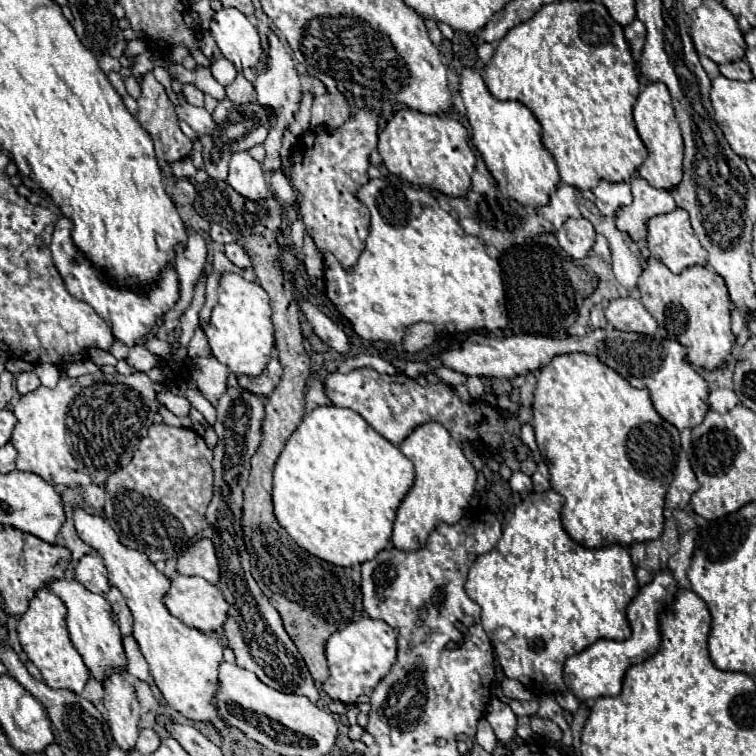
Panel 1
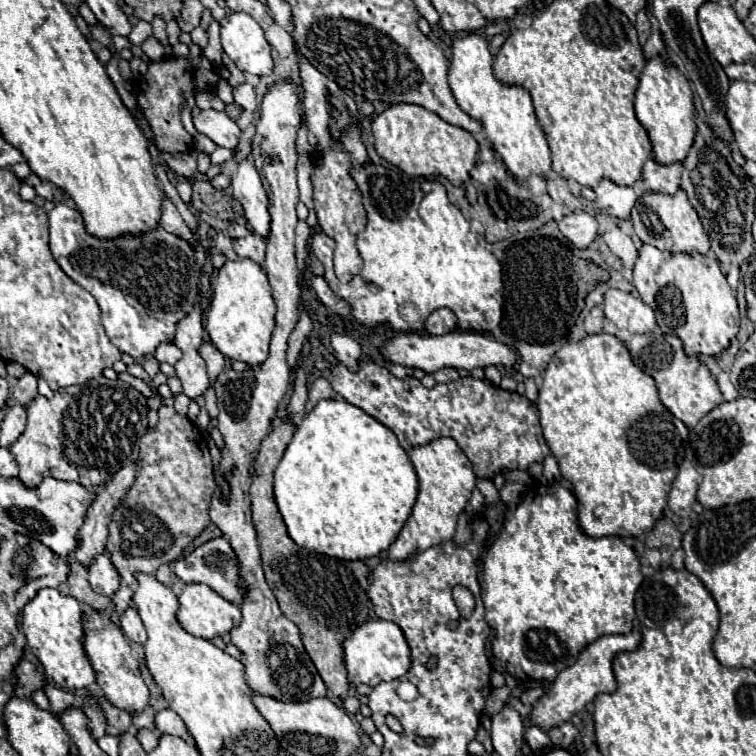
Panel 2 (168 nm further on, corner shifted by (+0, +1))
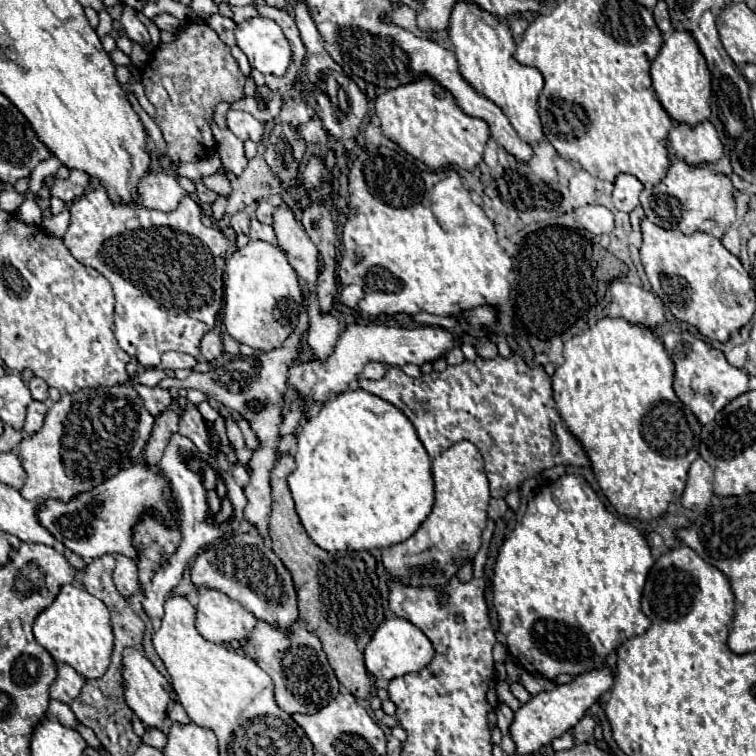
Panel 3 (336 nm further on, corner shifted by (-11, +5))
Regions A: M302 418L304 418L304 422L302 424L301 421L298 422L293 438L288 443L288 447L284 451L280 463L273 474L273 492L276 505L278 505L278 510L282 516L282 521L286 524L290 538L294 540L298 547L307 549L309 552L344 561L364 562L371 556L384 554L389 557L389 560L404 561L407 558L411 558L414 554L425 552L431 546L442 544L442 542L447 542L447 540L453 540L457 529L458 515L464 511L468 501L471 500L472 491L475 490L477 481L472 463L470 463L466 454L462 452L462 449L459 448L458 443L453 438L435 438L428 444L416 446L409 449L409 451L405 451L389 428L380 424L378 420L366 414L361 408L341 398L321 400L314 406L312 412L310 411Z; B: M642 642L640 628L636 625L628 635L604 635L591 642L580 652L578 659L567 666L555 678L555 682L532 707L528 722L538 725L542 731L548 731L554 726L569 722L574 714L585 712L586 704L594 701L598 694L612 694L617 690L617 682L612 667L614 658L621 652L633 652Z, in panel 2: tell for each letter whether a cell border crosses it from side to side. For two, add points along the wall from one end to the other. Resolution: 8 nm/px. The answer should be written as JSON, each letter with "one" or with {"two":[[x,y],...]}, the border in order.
{"A":{"two":[[407,451],[406,455],[417,476],[417,496],[409,516],[386,553]]},"B":"one"}

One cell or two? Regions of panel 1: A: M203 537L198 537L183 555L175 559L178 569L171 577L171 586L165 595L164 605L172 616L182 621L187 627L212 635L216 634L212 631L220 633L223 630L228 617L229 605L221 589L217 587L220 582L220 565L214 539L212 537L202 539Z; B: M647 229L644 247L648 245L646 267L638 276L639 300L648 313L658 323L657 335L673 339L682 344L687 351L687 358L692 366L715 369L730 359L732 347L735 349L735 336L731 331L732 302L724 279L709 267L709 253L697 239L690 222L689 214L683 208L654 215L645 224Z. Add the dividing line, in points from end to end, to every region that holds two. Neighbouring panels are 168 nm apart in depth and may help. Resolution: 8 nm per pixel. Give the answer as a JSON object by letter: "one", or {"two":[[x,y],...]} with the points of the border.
{"A":{"two":[[175,573],[201,576],[216,586]]},"B":{"two":[[647,255],[659,258],[675,273],[694,263],[707,265]]}}

